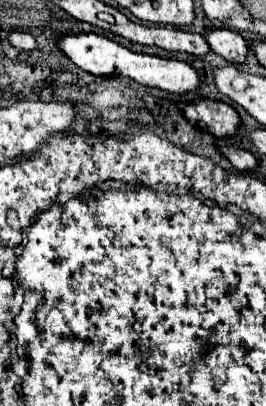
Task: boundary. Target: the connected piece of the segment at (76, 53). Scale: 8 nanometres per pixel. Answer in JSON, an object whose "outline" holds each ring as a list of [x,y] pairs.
{"outline":[[[80,33],[80,35],[66,35],[60,41],[60,49],[84,71],[94,75],[126,75],[138,81],[146,87],[156,87],[168,93],[190,93],[204,85],[204,79],[198,75],[198,71],[180,59],[162,59],[156,55],[144,55],[144,53],[132,53],[130,49],[102,37],[96,33]]]}

